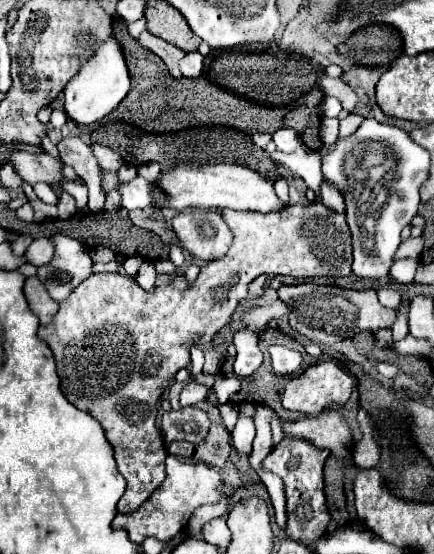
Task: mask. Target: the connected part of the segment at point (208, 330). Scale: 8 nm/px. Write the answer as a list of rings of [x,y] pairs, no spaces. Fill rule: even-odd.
[[[322,203],[292,205],[278,213],[238,213],[230,209],[216,209],[224,223],[230,227],[234,239],[228,253],[202,267],[198,281],[188,283],[182,273],[176,273],[170,283],[146,291],[138,285],[136,277],[120,273],[92,273],[82,281],[68,299],[60,303],[52,323],[38,329],[40,341],[44,341],[56,359],[56,371],[60,377],[60,389],[72,405],[90,413],[106,433],[106,439],[114,447],[114,457],[120,473],[126,479],[126,493],[118,501],[118,513],[136,511],[164,481],[166,447],[156,427],[158,401],[166,387],[174,383],[176,371],[188,367],[192,345],[206,345],[214,339],[216,331],[226,325],[236,305],[248,296],[248,283],[258,275],[288,275],[296,279],[314,277],[348,277],[352,273],[352,245],[350,229],[344,215],[332,213]]]

